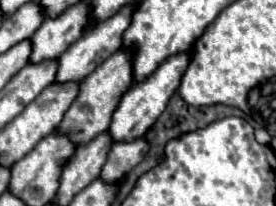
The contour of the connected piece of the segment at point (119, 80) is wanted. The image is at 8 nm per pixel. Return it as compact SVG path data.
M119 50L113 56L109 56L95 72L91 72L79 86L79 94L75 102L69 106L67 114L63 116L61 124L57 126L59 134L67 134L67 130L79 130L79 146L91 142L91 138L97 138L103 134L111 124L111 114L117 108L121 96L131 88L133 76L131 76L131 58L129 52Z

